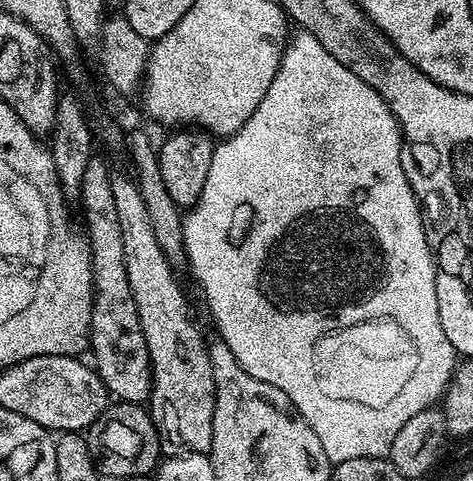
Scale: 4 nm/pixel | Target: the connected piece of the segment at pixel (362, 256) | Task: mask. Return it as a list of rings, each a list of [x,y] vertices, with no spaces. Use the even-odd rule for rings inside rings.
[[[298,30],[289,37],[285,52],[282,53],[282,60],[276,70],[276,78],[272,78],[272,86],[268,86],[268,94],[256,106],[252,118],[240,126],[230,136],[225,137],[221,142],[215,143],[212,154],[212,166],[208,170],[208,178],[204,182],[204,190],[193,208],[185,213],[182,221],[182,247],[184,256],[190,259],[190,272],[194,275],[194,280],[198,283],[200,291],[206,295],[206,308],[210,311],[210,316],[214,319],[214,324],[218,327],[217,335],[236,354],[236,362],[252,378],[260,378],[260,382],[268,382],[276,386],[282,392],[290,390],[300,406],[296,410],[304,410],[306,414],[303,419],[312,426],[316,438],[320,438],[320,446],[324,446],[324,454],[328,454],[331,465],[344,462],[348,458],[364,458],[365,456],[385,457],[392,446],[392,438],[420,410],[431,407],[434,400],[443,395],[446,385],[449,384],[451,376],[454,375],[456,367],[456,353],[452,342],[448,342],[448,334],[444,334],[444,326],[440,326],[440,310],[436,302],[436,256],[432,251],[432,245],[428,235],[425,219],[422,215],[422,205],[418,202],[418,197],[414,195],[412,186],[404,174],[402,165],[402,129],[398,119],[392,114],[390,105],[384,102],[384,98],[372,86],[360,82],[352,70],[348,70],[316,38],[311,32]],[[362,316],[394,316],[394,320],[402,320],[414,336],[418,336],[418,352],[422,352],[422,360],[426,360],[426,372],[418,368],[418,376],[406,384],[406,392],[390,404],[390,408],[382,408],[382,412],[370,412],[366,408],[366,416],[330,416],[326,408],[322,408],[322,380],[314,380],[314,368],[309,369],[310,344],[314,344],[317,339],[317,331],[323,331],[325,327],[342,327],[343,324],[354,324],[354,320],[362,320]],[[410,388],[422,388],[422,396],[418,396],[418,404],[414,404],[414,396],[410,396]]]

